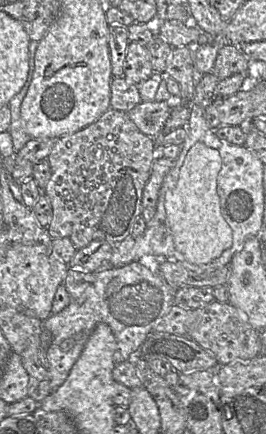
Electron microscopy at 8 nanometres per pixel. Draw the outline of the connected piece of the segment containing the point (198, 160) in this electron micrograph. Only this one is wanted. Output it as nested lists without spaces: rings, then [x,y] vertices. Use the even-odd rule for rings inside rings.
[[[197,142],[185,156],[176,186],[166,193],[165,208],[170,230],[175,238],[177,249],[191,264],[208,264],[233,243],[233,232],[224,217],[206,217],[204,209],[200,207],[201,204],[215,201],[213,184],[217,184],[221,166],[219,152],[202,142]]]

